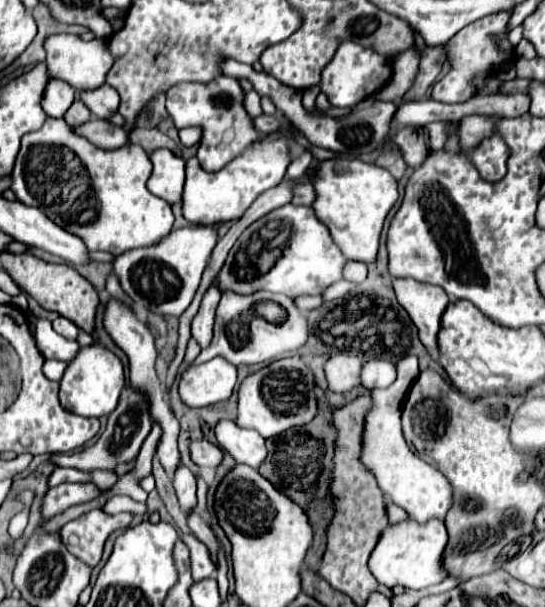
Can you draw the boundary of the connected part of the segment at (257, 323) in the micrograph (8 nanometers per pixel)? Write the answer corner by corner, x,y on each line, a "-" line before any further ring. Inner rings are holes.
258,292
250,296
240,296
240,294
222,294
222,300
216,310
216,326
214,326
214,338
212,344
200,352
200,356
194,360
194,364
204,364
216,356
226,356
230,362
236,366
240,364
258,364
258,362
272,362
280,360
284,356
294,354
298,348
302,348
308,342
308,320
306,316
296,308
296,302
284,294
270,294
270,292
-
274,300
282,304
288,312
288,320
284,324
270,324
256,312
258,302
-
242,336
246,336
242,340

